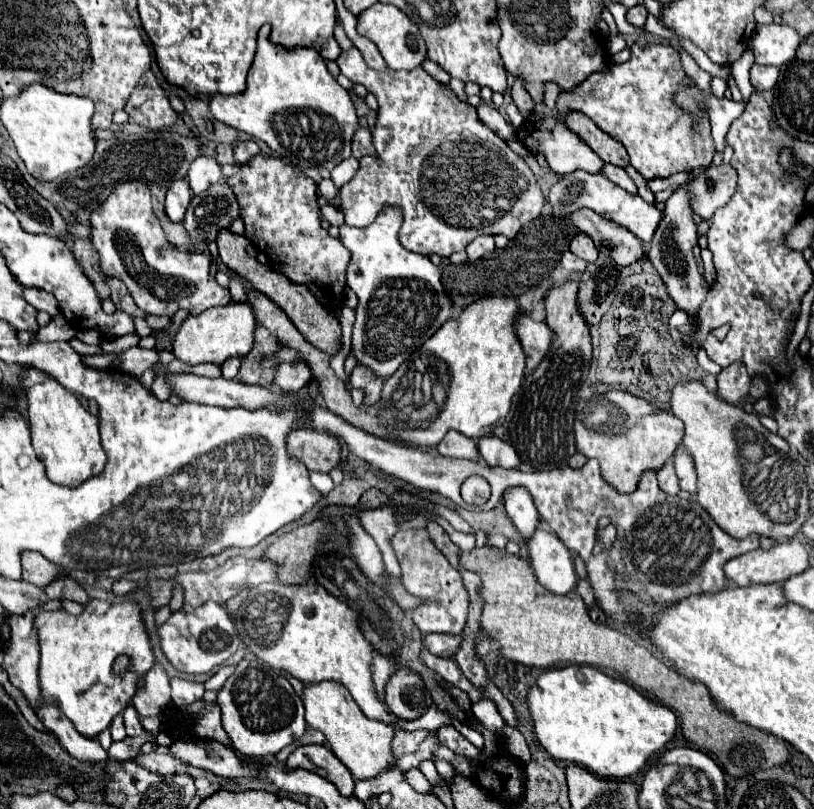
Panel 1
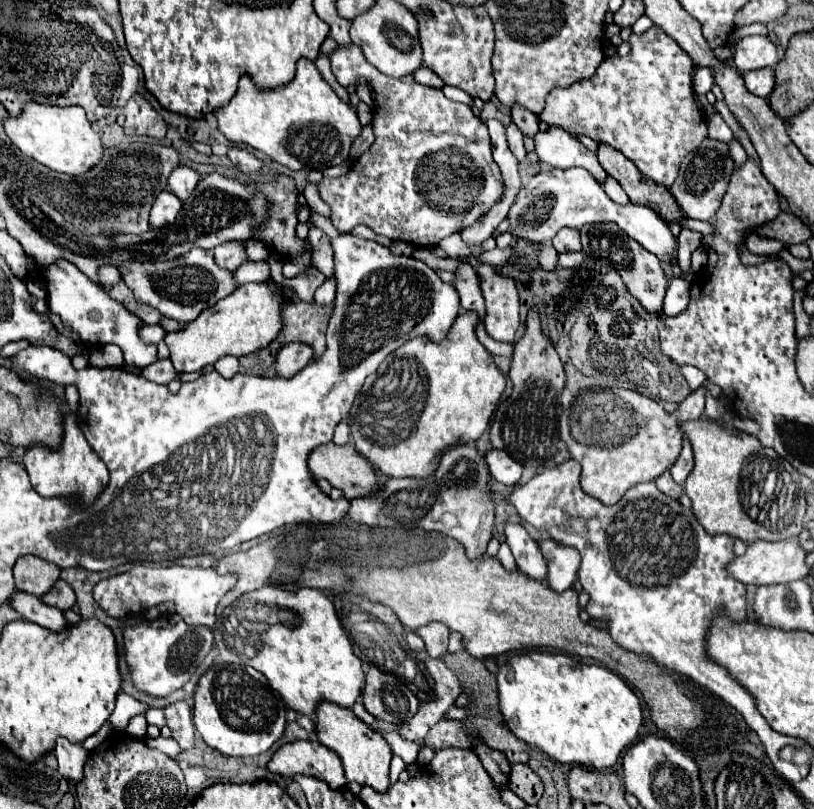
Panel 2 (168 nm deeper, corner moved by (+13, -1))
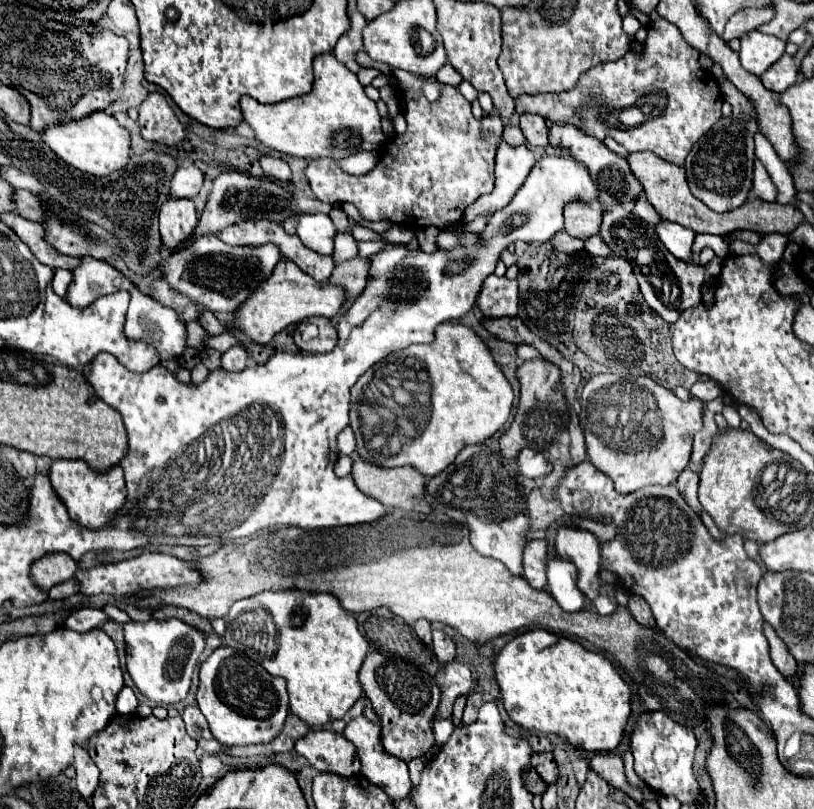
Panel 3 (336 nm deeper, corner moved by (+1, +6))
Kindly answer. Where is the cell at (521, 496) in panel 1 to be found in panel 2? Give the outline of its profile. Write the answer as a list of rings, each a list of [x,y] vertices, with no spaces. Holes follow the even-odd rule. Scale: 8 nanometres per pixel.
[[[506,521],[504,535],[506,535],[506,541],[508,541],[514,557],[516,557],[518,569],[522,573],[526,573],[528,577],[532,577],[532,579],[544,581],[544,577],[546,577],[544,557],[542,557],[542,553],[538,549],[538,543],[530,535],[528,527],[522,525],[522,523]]]

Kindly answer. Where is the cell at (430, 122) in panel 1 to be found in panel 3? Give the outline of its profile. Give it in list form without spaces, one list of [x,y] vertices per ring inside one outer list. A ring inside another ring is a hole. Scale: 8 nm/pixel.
[[[394,70],[392,78],[396,80],[396,84],[402,86],[398,88],[398,92],[402,96],[404,118],[408,122],[406,134],[396,136],[392,142],[388,142],[380,152],[378,164],[364,176],[346,176],[346,172],[342,172],[332,158],[310,160],[304,174],[318,200],[332,206],[340,202],[350,202],[360,210],[366,220],[390,220],[410,230],[414,226],[426,228],[432,224],[442,230],[448,224],[460,222],[464,210],[472,202],[476,202],[476,198],[494,190],[494,156],[502,142],[502,120],[496,114],[476,120],[470,112],[470,102],[464,100],[458,88],[448,88],[442,84],[442,96],[436,102],[428,102],[420,90],[420,86],[428,82],[426,78],[416,78],[414,74],[402,70]]]

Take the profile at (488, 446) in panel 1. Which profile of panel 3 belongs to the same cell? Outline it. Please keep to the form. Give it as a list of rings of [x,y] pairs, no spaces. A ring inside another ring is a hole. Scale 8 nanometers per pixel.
[[[524,448],[520,452],[518,466],[520,466],[520,472],[528,478],[542,478],[552,472],[552,462],[542,452],[534,452],[530,448]]]

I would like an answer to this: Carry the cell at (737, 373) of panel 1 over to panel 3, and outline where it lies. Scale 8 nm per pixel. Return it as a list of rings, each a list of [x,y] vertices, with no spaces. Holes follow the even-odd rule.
[[[598,374],[584,384],[580,404],[588,460],[612,478],[618,494],[632,494],[650,484],[668,486],[688,466],[692,438],[702,428],[700,400],[682,402],[648,376]]]

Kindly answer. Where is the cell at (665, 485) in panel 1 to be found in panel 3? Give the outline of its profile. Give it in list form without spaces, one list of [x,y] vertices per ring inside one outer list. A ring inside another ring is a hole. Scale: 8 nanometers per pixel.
[[[686,468],[686,470],[680,474],[676,486],[678,486],[680,496],[688,502],[688,506],[692,506],[692,510],[700,516],[700,514],[702,514],[702,506],[700,506],[698,496],[696,496],[696,492],[698,492],[698,474],[696,474],[694,470]]]

